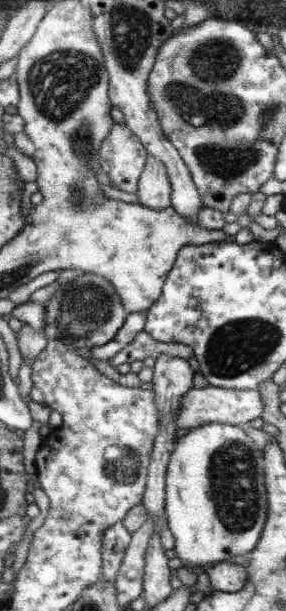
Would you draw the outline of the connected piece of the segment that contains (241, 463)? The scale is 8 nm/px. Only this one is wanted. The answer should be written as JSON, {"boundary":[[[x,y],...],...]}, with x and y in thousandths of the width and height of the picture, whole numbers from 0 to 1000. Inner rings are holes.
{"boundary":[[[780,691],[668,700],[626,717],[580,769],[577,840],[584,863],[612,877],[605,899],[619,912],[650,920],[636,928],[682,938],[682,928],[696,925],[752,925],[815,908],[871,910],[902,895],[941,843],[923,745],[860,705]]]}

